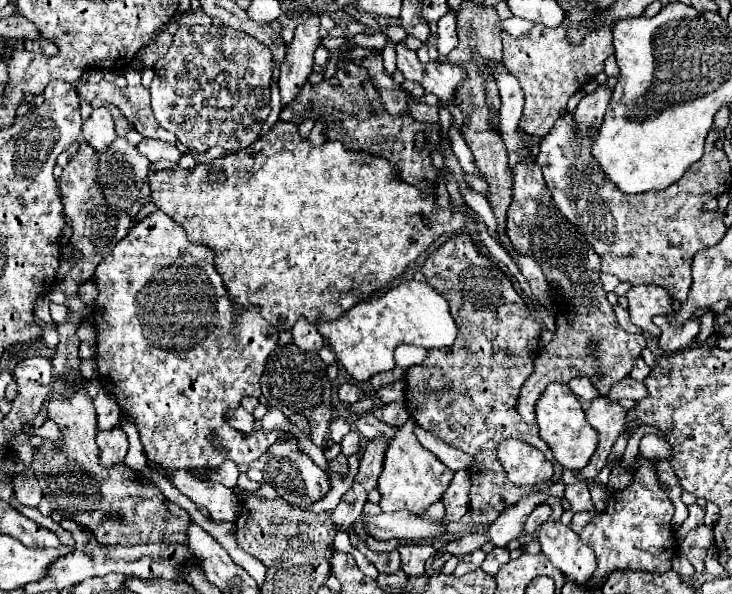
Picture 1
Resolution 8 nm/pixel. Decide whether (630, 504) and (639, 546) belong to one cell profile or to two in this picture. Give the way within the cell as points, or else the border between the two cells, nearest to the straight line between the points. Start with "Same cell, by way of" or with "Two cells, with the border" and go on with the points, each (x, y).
Same cell, by way of (620, 529), (637, 542)

